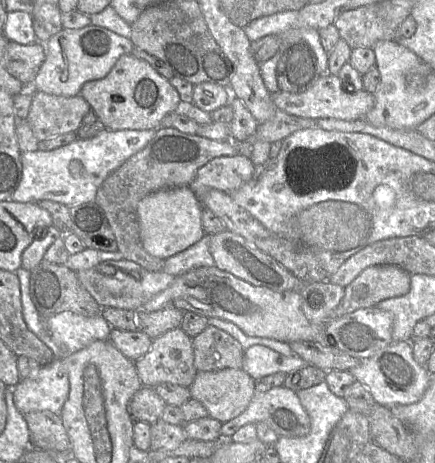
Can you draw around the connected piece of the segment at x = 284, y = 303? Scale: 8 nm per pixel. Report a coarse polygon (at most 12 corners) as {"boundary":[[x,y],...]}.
{"boundary":[[216,266],[176,276],[168,305],[249,336],[317,341],[299,290],[254,286]]}

